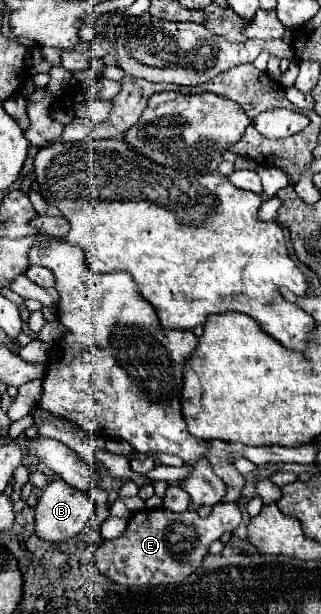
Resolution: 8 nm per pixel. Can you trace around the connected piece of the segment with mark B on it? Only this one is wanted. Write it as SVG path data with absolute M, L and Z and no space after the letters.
M55 479L45 487L45 491L39 497L39 503L35 507L35 533L41 539L53 541L53 543L65 541L69 537L75 537L77 533L81 533L81 529L91 519L91 515L93 515L93 501L87 497L87 493L75 491L71 485L63 483L63 479Z

